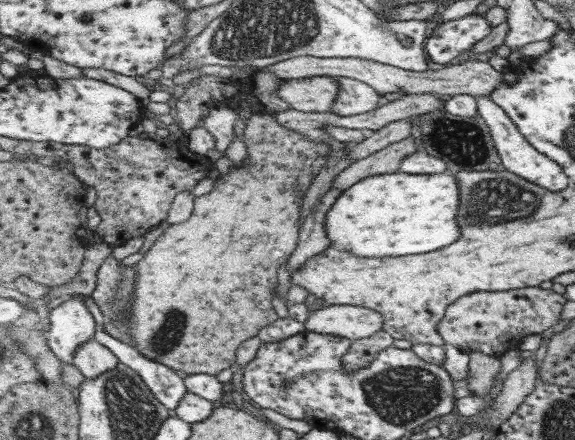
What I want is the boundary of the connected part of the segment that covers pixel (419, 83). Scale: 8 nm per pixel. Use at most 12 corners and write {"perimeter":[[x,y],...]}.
{"perimeter":[[294,57],[263,71],[350,77],[378,93],[492,95],[507,80],[486,58],[408,71],[359,57]]}

